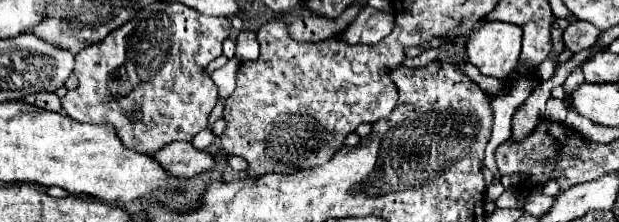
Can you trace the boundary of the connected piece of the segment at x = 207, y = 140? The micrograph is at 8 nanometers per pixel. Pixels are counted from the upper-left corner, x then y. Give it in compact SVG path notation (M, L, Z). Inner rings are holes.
M205 128L203 132L199 132L199 134L193 138L191 144L193 144L197 150L205 150L213 140L215 140L215 134L213 134L209 128Z

